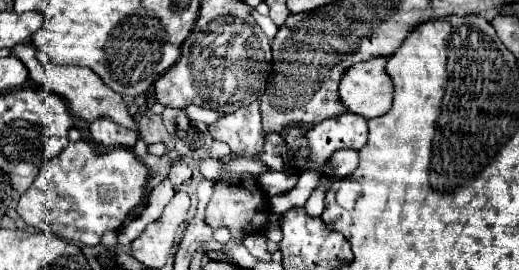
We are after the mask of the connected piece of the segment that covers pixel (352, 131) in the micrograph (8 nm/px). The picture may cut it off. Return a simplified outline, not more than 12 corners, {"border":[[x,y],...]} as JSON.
{"border":[[347,112],[309,130],[311,160],[321,150],[367,142],[367,118]]}

